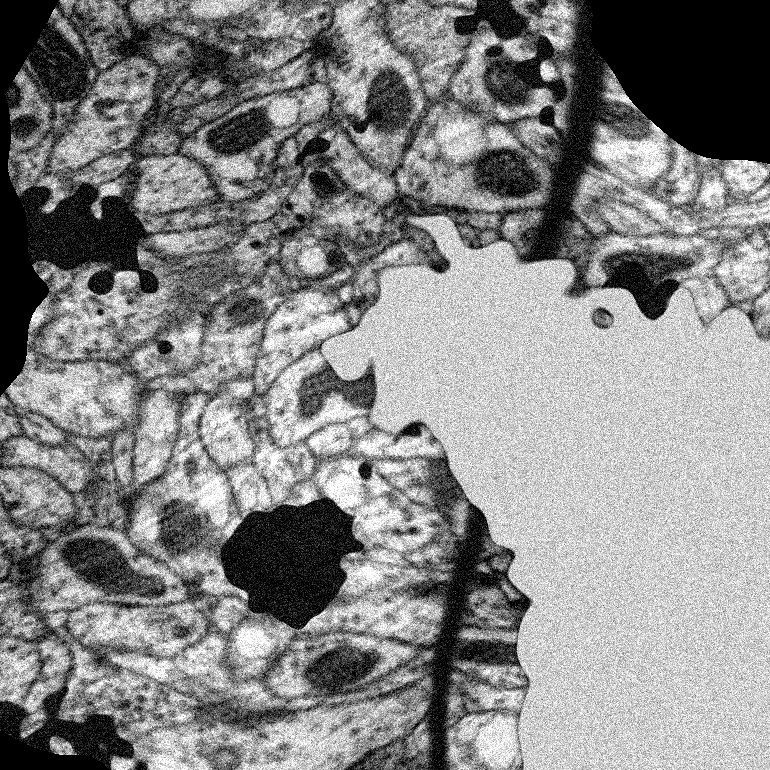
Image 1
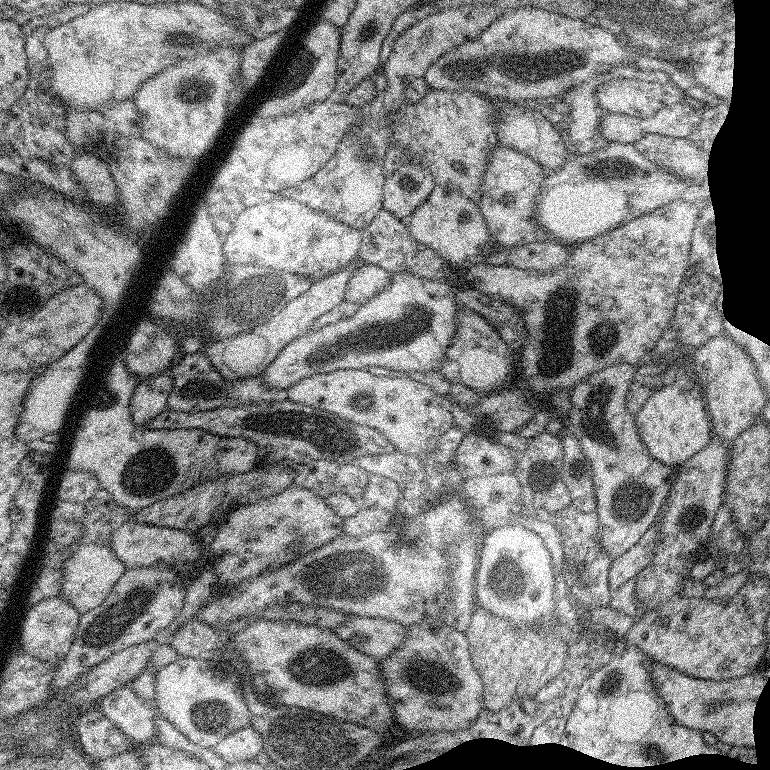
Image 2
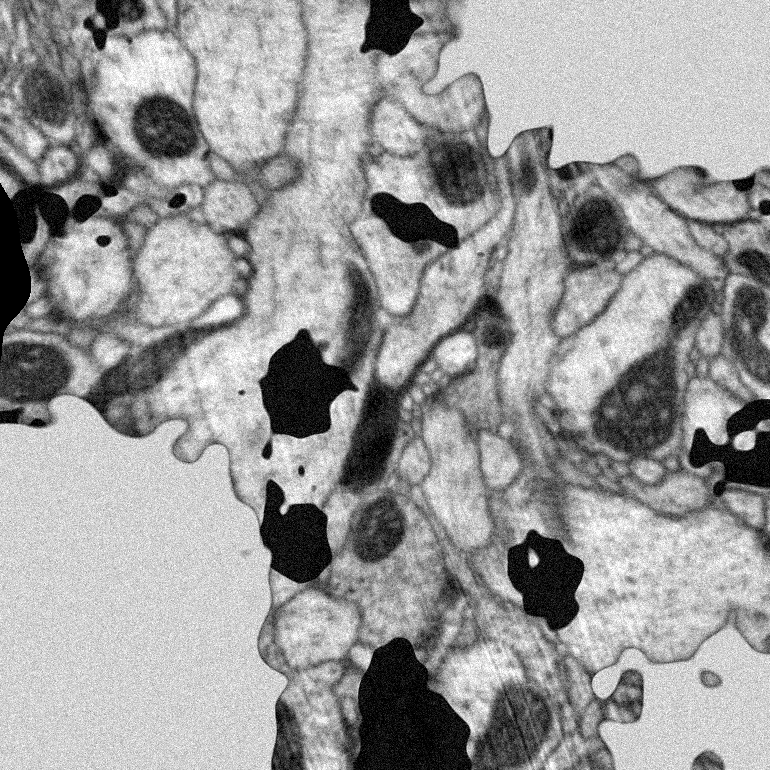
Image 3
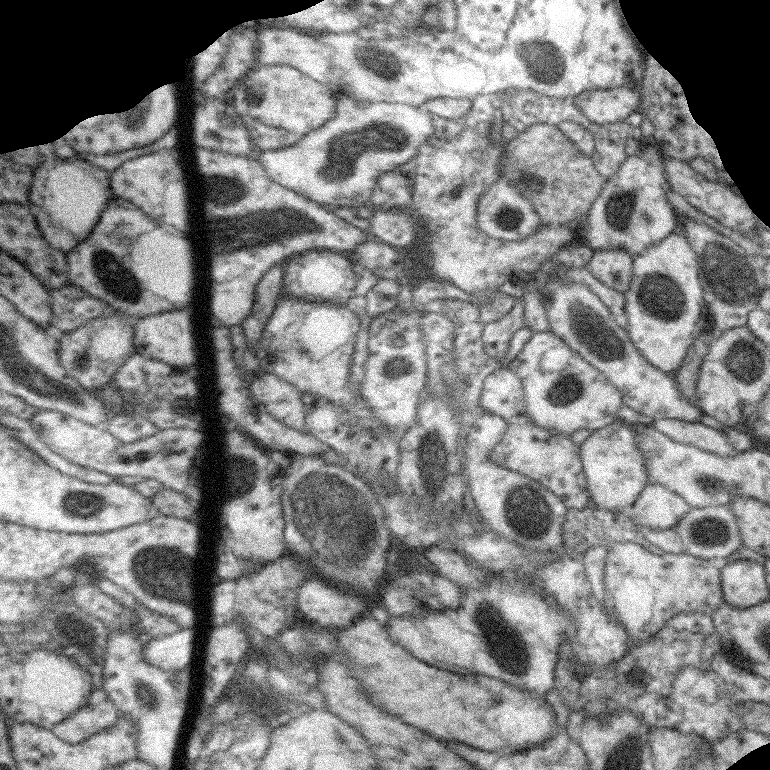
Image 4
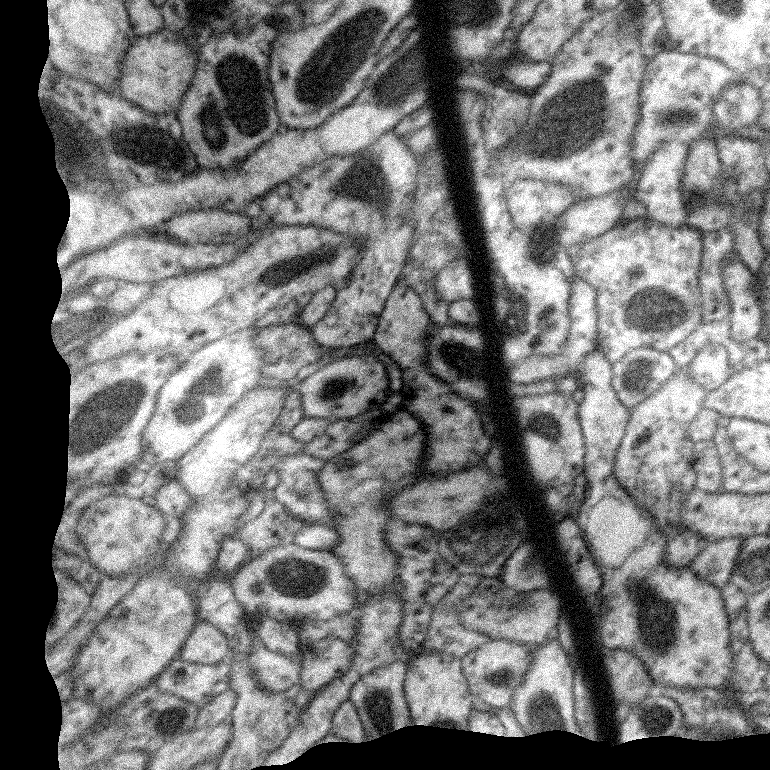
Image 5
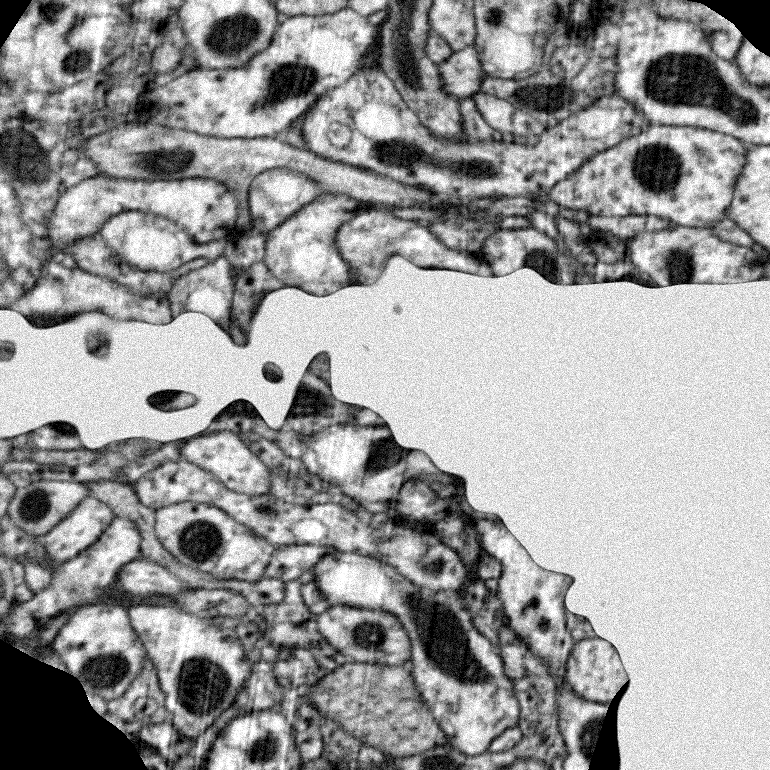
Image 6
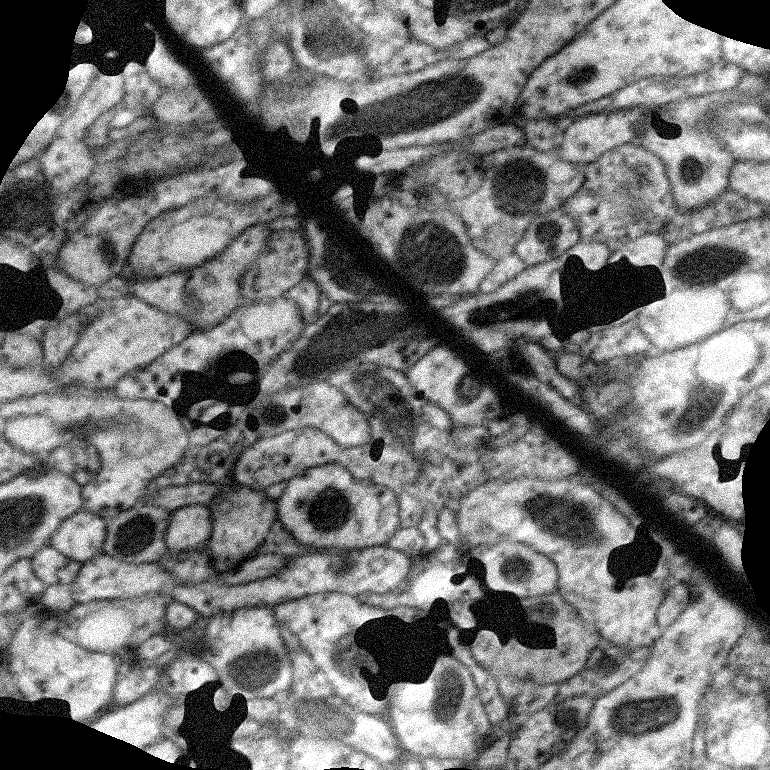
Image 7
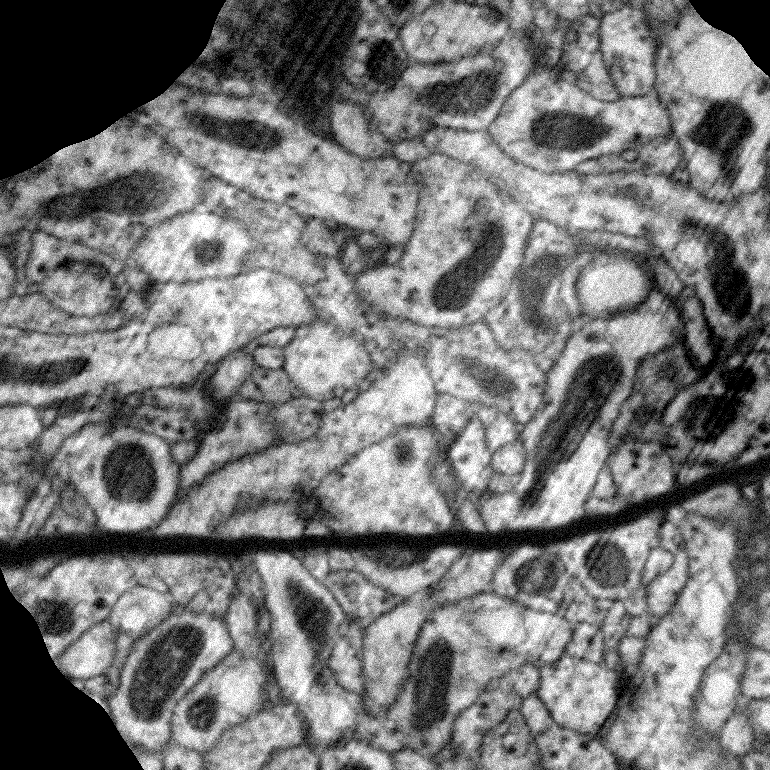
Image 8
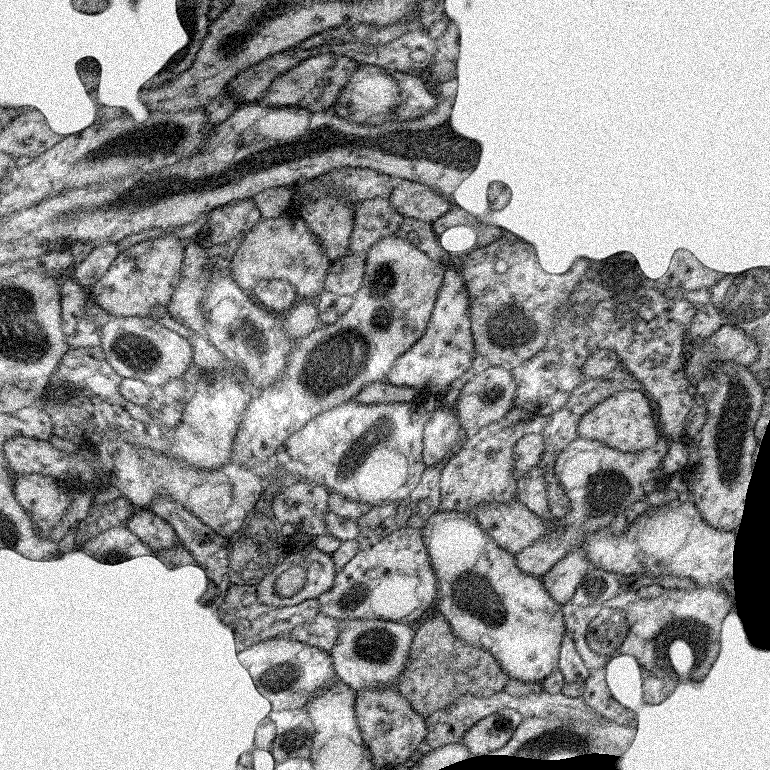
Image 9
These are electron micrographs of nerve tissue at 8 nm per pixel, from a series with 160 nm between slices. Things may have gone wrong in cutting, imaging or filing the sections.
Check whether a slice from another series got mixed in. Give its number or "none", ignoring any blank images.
3

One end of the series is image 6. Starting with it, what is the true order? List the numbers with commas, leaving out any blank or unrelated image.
6, 7, 4, 2, 1, 9, 5, 8

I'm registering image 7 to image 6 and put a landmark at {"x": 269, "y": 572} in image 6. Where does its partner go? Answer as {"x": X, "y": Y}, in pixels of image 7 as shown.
{"x": 404, "y": 524}

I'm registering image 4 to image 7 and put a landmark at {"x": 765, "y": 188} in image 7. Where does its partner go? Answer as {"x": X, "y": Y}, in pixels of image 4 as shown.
{"x": 39, "y": 301}

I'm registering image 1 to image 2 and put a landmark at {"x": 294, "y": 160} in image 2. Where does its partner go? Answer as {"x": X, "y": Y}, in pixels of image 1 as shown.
{"x": 352, "y": 584}

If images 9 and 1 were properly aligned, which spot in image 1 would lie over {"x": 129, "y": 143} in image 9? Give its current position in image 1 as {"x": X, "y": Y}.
{"x": 465, "y": 653}

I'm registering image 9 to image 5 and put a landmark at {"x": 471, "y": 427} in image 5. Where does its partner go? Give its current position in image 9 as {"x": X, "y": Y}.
{"x": 256, "y": 436}

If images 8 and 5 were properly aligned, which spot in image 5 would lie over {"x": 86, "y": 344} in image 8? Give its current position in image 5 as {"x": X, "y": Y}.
{"x": 165, "y": 549}

